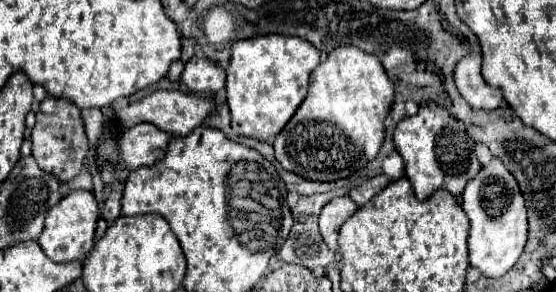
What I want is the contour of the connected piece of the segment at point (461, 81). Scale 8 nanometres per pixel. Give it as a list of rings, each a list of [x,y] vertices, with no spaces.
[[[472,52],[458,62],[454,70],[454,80],[462,98],[476,110],[496,110],[504,104],[502,90],[490,86],[482,78],[480,52]]]

